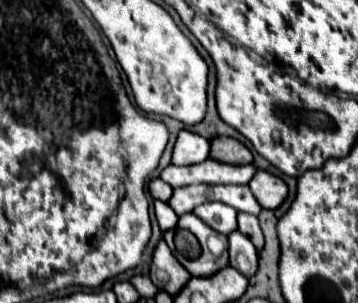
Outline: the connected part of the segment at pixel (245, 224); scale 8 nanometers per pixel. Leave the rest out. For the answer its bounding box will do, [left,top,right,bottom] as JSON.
[238,212,264,250]

